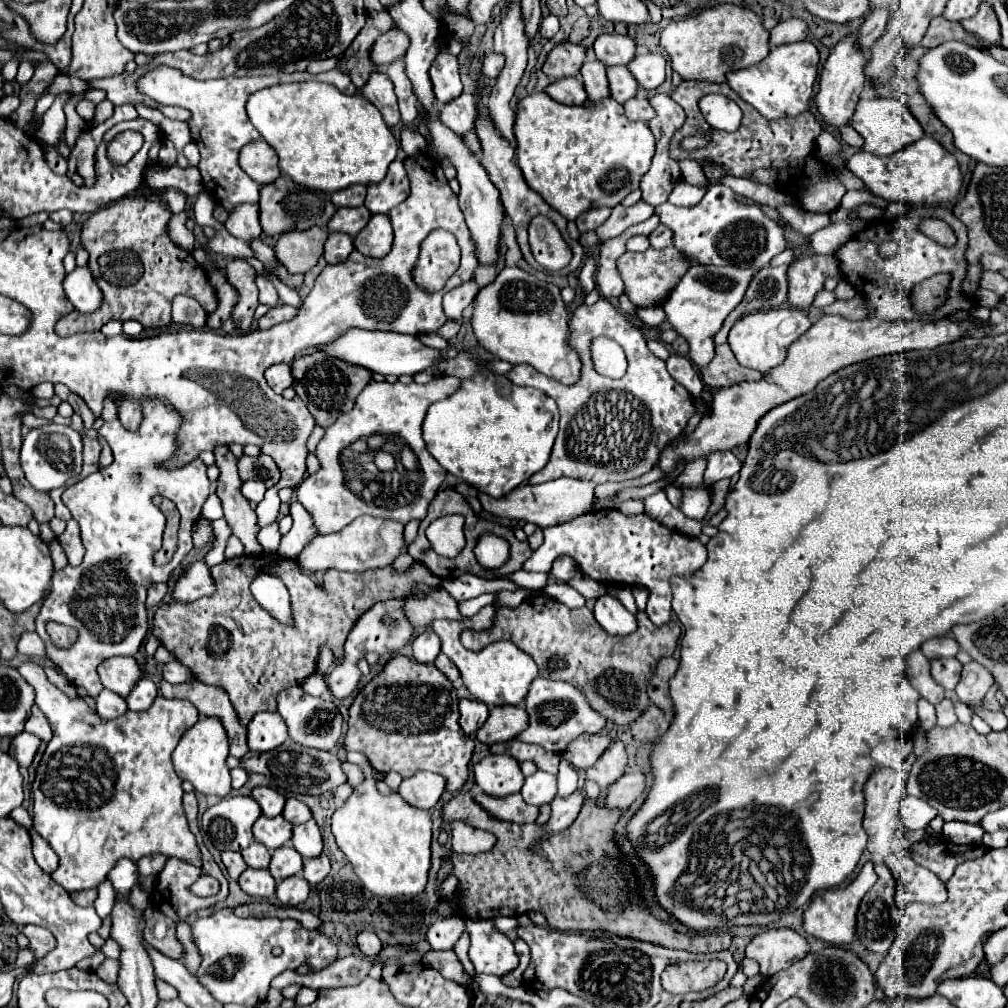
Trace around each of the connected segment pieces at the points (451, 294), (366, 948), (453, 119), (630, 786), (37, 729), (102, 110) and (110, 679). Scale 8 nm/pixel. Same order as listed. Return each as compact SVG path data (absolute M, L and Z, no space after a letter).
M470 279L464 285L458 285L456 289L448 291L444 295L444 313L446 313L446 317L448 319L460 319L462 311L472 303L478 289L480 289L478 283L474 279Z
M360 931L356 935L356 945L358 945L358 951L368 959L374 959L382 949L382 941L372 931Z
M462 93L460 97L446 103L444 109L440 111L440 121L458 135L464 135L466 131L474 129L474 119L476 119L476 95L470 93Z
M642 771L622 775L606 793L606 807L630 807L646 789L646 777Z
M36 705L32 707L32 715L26 721L26 731L40 737L42 741L50 741L50 737L52 737L52 727L50 727L46 715L40 709L36 709Z
M104 99L102 103L96 105L96 117L92 119L92 125L100 123L100 121L106 121L112 113L114 113L114 105L112 105L108 99Z
M112 657L98 667L98 675L106 689L118 693L120 697L126 697L142 677L142 671L134 657Z

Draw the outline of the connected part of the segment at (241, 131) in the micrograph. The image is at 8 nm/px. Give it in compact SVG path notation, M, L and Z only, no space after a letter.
M156 67L154 71L146 73L138 81L140 93L150 95L152 99L160 101L163 105L184 107L190 111L190 119L186 121L190 128L192 141L196 142L200 150L200 163L198 169L202 173L202 183L204 189L214 195L216 201L220 201L228 211L232 211L240 203L256 203L258 201L258 191L260 185L252 181L238 165L238 155L240 149L250 143L260 139L260 133L254 129L254 125L248 119L246 113L246 101L252 93L268 87L268 85L278 85L279 83L299 83L303 81L324 81L334 85L346 95L354 95L356 87L348 79L348 75L340 69L330 69L326 73L310 75L308 71L294 73L278 73L278 75L264 76L229 76L224 79L214 79L214 81L198 81L192 77L184 77L180 71L170 69L170 67Z

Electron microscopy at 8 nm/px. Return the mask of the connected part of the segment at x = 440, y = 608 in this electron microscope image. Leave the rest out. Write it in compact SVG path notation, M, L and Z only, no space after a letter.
M442 587L434 589L424 599L408 599L406 615L416 629L428 627L436 619L450 619L450 621L464 621L466 619L460 613L458 603Z

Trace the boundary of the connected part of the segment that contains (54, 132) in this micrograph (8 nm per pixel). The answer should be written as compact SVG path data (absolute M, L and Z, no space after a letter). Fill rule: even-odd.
M67 92L57 95L52 106L45 112L42 125L36 133L41 144L55 146L58 143L66 127L64 106L69 97L70 93Z

